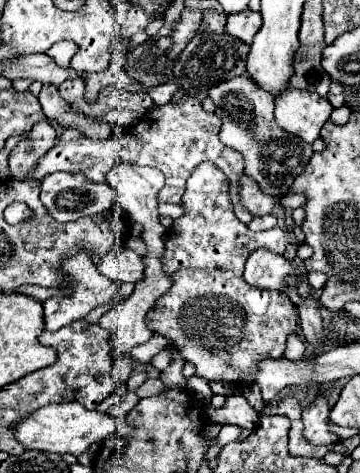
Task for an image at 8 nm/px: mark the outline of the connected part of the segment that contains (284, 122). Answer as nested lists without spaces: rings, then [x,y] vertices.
[[[287,88],[283,94],[279,94],[279,98],[275,98],[277,124],[309,144],[319,136],[331,112],[333,106],[327,102],[327,98],[321,98],[315,92]]]

